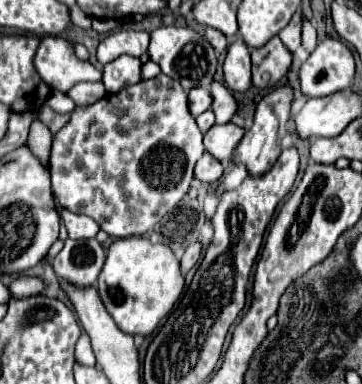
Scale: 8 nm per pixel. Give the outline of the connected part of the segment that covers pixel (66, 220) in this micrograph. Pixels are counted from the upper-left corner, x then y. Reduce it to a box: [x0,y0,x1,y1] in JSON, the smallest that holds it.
[61,209,99,239]

